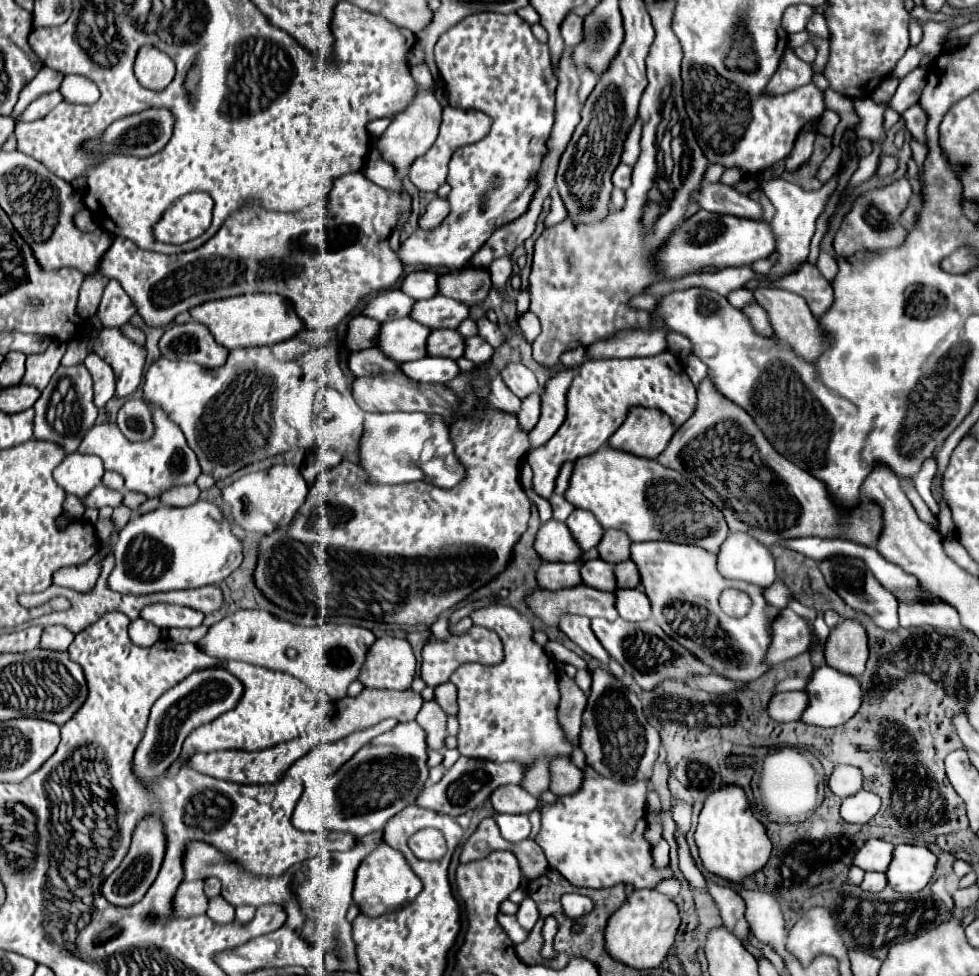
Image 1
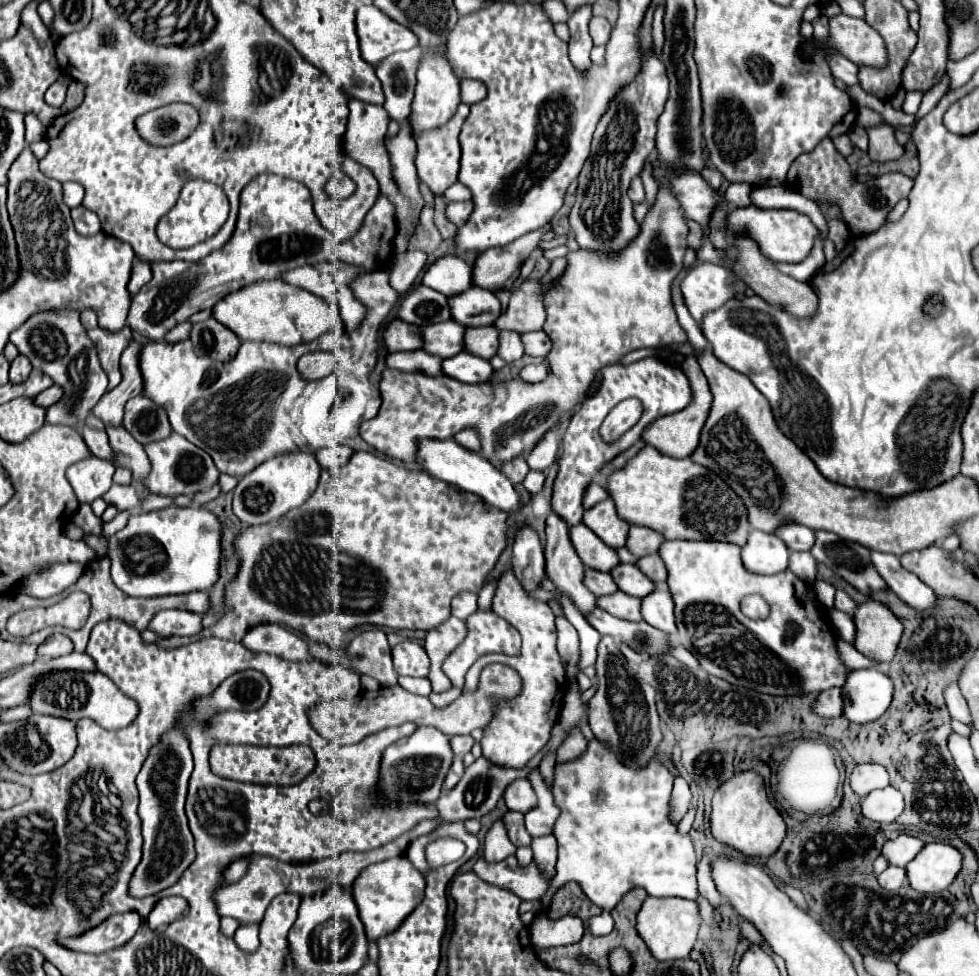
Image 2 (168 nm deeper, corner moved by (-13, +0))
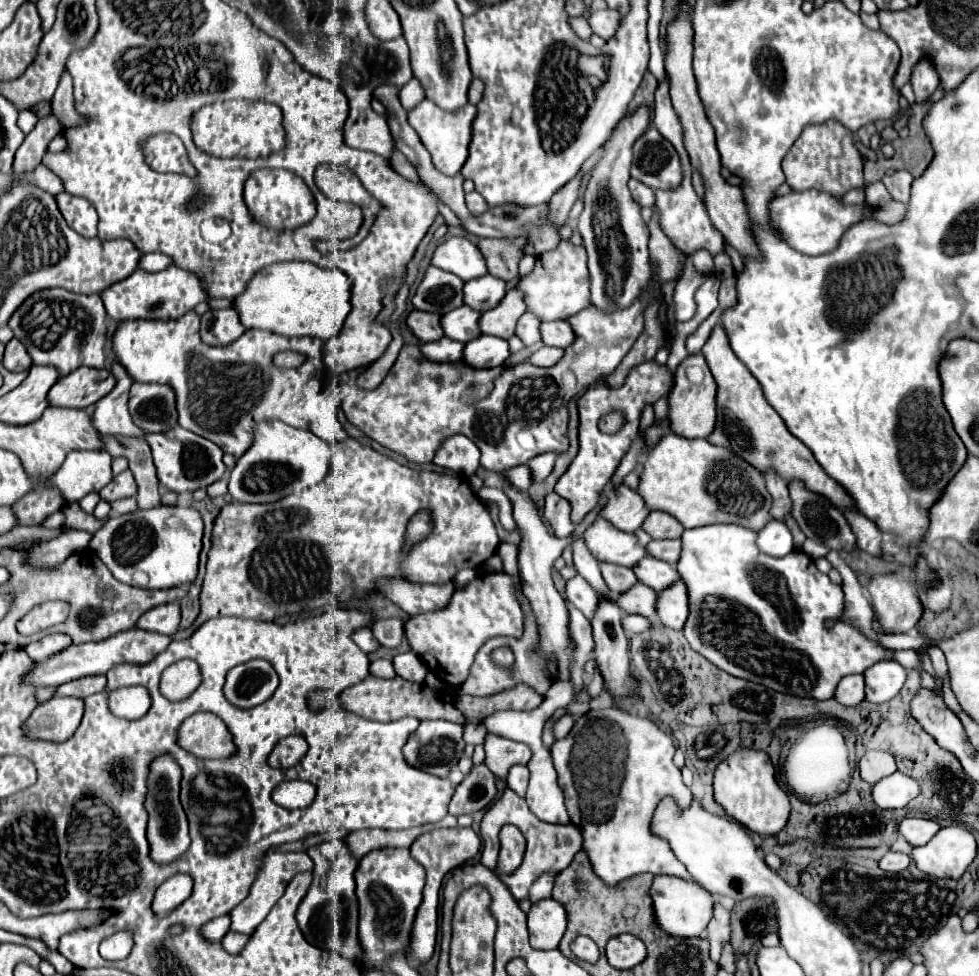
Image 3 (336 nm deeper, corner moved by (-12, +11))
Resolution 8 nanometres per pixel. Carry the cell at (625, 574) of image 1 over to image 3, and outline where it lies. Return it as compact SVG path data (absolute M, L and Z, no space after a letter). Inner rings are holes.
M653 540L649 546L649 554L665 560L669 564L677 564L681 556L681 540Z

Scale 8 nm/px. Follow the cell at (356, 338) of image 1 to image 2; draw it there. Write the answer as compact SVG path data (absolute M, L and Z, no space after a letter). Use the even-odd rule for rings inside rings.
M392 319L386 327L384 327L384 347L394 353L394 351L414 351L420 349L420 335L418 335L418 327L404 323L400 319Z

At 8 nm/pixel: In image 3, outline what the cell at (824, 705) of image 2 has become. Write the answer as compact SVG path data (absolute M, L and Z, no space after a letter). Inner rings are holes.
M851 674L845 676L845 680L841 680L841 684L837 686L837 702L841 702L843 706L857 706L865 700L865 678L863 674Z

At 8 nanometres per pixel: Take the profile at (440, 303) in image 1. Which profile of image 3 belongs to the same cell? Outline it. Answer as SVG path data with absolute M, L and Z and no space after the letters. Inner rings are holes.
M487 274L487 276L481 276L481 278L465 282L463 292L465 292L463 302L467 306L485 312L485 310L495 308L503 300L505 282L501 278L495 278L491 274Z

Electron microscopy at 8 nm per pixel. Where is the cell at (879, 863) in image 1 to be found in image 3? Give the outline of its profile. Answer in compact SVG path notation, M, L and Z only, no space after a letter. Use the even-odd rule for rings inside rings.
M905 818L899 824L899 832L907 838L911 846L925 846L939 830L941 826L935 820L927 818Z

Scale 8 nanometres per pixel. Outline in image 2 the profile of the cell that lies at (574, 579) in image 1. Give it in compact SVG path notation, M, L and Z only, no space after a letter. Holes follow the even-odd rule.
M586 569L586 571L584 571L584 585L586 585L596 597L612 595L614 591L618 591L618 587L614 585L614 581L610 579L608 573L594 571L594 569Z

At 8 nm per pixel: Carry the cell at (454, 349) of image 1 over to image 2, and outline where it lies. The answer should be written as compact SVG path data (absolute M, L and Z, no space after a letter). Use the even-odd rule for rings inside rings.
M466 327L464 331L464 351L478 355L482 359L490 359L498 349L498 329L488 327Z

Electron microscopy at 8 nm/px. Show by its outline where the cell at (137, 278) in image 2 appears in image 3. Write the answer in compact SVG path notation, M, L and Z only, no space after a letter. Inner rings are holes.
M159 252L143 256L141 262L139 262L139 266L145 268L145 270L149 270L149 272L161 272L161 270L169 268L171 264L173 264L173 260L169 256L165 256L165 254L159 254Z

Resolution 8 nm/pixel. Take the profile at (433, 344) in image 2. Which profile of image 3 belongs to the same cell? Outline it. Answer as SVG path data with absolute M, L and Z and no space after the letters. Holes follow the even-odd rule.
M461 306L453 312L443 314L441 324L443 324L443 330L445 330L447 338L467 344L469 340L481 336L479 318L481 318L479 310L473 310L469 306Z

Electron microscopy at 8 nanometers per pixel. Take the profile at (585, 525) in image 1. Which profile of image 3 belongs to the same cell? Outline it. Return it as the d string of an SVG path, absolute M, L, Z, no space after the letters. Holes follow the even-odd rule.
M625 484L617 488L605 486L603 496L607 498L607 504L603 504L601 516L623 532L635 532L637 528L641 528L641 524L651 512L641 494Z

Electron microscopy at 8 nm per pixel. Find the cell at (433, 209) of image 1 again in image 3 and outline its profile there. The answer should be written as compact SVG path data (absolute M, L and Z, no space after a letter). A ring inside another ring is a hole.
M471 192L471 194L465 194L465 202L467 202L467 208L469 208L469 212L473 214L473 216L479 216L479 214L483 214L483 212L487 212L487 202L483 200L483 196L481 194L477 194L477 192Z

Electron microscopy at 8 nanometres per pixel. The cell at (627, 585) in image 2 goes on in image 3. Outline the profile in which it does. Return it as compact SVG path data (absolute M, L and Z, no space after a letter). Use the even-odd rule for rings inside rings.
M657 558L643 560L641 564L637 564L637 568L633 568L633 572L637 574L639 582L651 586L657 592L661 592L661 590L665 590L681 580L675 566L671 566L663 560L657 560Z

